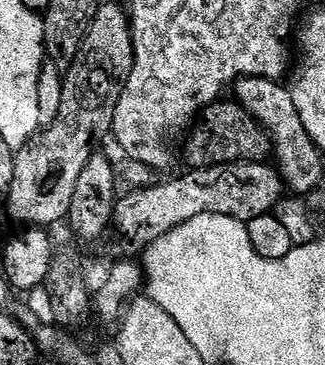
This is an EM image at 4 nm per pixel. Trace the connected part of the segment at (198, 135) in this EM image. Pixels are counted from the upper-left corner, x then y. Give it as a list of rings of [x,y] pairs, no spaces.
[[[220,101],[206,107],[201,112],[201,122],[186,139],[186,166],[191,169],[216,167],[226,163],[267,163],[273,155],[271,136],[240,103],[234,101]]]

